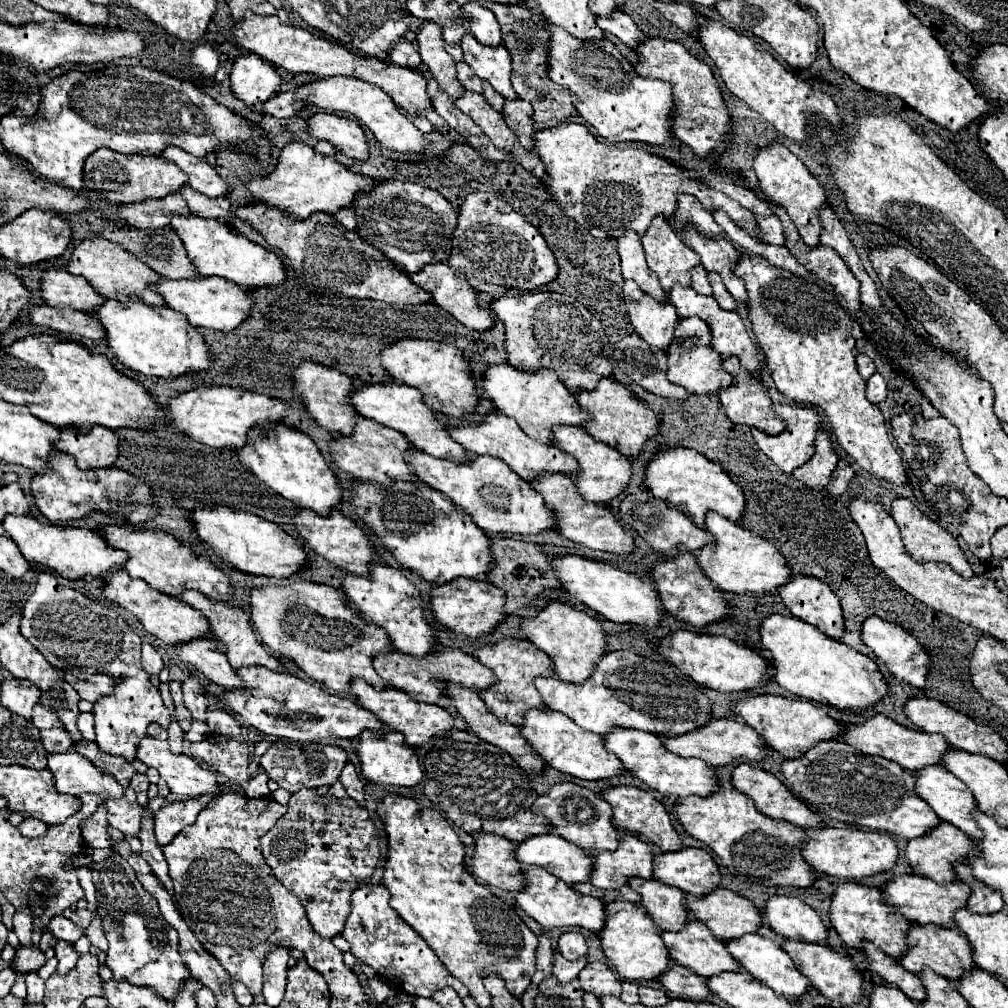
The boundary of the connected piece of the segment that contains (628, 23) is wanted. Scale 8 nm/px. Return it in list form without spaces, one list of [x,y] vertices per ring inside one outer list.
[[[618,10],[612,12],[610,16],[598,16],[596,20],[604,32],[614,34],[622,44],[626,44],[630,48],[636,48],[636,44],[644,38],[644,34],[638,30],[636,22],[628,14],[622,14]]]

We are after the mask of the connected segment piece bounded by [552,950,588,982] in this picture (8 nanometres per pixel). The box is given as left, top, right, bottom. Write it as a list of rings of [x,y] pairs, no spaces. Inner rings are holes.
[[[554,950],[554,958],[552,958],[552,974],[558,978],[558,980],[562,980],[562,982],[570,982],[570,980],[574,980],[574,978],[578,978],[578,974],[580,974],[580,970],[586,966],[586,958],[580,958],[580,960],[576,960],[576,962],[570,962],[570,960],[566,960],[562,954],[560,954],[560,950]]]

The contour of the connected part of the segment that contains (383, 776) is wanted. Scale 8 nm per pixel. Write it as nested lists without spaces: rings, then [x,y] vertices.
[[[364,732],[358,738],[358,760],[362,766],[362,776],[370,782],[384,786],[416,786],[422,780],[422,768],[414,754],[414,750],[404,742],[400,732],[384,732],[382,736],[374,736],[372,732]]]

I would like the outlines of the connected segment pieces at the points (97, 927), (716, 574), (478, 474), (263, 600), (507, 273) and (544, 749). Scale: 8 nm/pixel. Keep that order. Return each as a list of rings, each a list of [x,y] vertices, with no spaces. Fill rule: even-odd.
[[[98,916],[90,922],[90,926],[88,926],[88,930],[86,930],[86,936],[88,936],[90,944],[94,944],[94,946],[98,946],[102,952],[106,952],[108,940],[106,940],[106,934],[104,934],[104,928],[102,928],[102,920],[100,920]]]
[[[708,512],[706,526],[710,534],[716,536],[716,544],[708,544],[698,552],[698,564],[720,590],[746,596],[776,594],[778,588],[792,578],[794,572],[784,560],[784,556],[778,552],[774,544],[770,544],[762,536],[756,536],[754,532],[722,518],[716,512]]]
[[[412,450],[406,458],[412,472],[416,472],[424,484],[446,494],[456,506],[462,506],[462,510],[472,516],[476,526],[490,534],[540,534],[556,528],[556,516],[544,504],[542,494],[498,458],[474,456],[468,464],[454,464],[434,458],[422,450]]]
[[[294,582],[292,586],[266,586],[252,590],[252,624],[262,640],[264,646],[268,646],[272,652],[282,654],[290,658],[298,668],[302,668],[312,680],[322,682],[324,686],[344,694],[350,690],[350,682],[354,678],[364,678],[368,684],[372,684],[376,690],[388,688],[388,682],[382,680],[372,666],[372,660],[376,656],[382,656],[390,650],[394,650],[390,636],[384,628],[380,628],[374,622],[364,620],[364,616],[358,616],[348,606],[346,594],[342,590],[336,590],[332,586],[314,584],[314,582]]]
[[[476,192],[464,200],[452,244],[454,248],[452,256],[448,258],[448,264],[452,264],[454,270],[464,270],[466,278],[470,280],[470,286],[478,292],[488,292],[492,296],[522,296],[530,290],[536,290],[538,286],[556,280],[558,276],[556,258],[548,248],[544,236],[522,214],[514,212],[512,206],[508,206],[490,192]]]
[[[530,710],[520,730],[522,736],[530,742],[530,746],[548,762],[548,766],[556,768],[558,772],[570,774],[580,780],[610,780],[624,772],[622,762],[612,752],[606,750],[602,736],[580,728],[566,714],[554,710],[544,710],[544,712]]]

